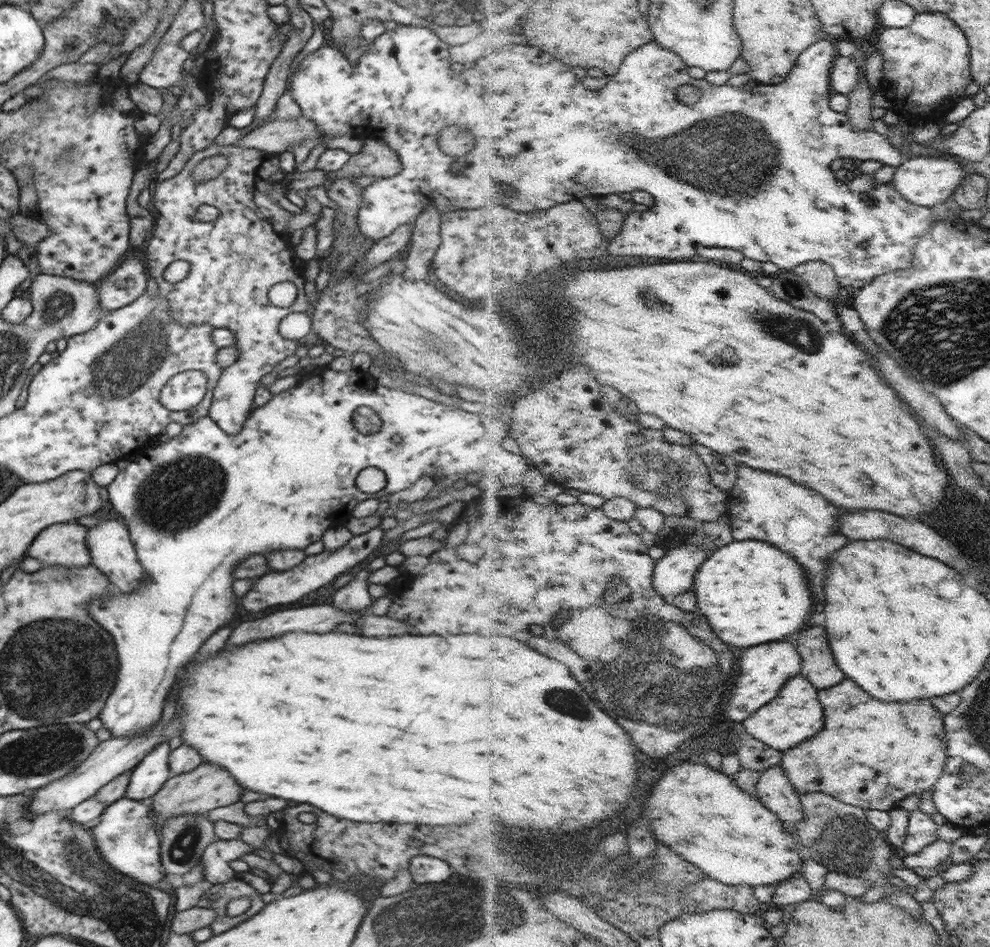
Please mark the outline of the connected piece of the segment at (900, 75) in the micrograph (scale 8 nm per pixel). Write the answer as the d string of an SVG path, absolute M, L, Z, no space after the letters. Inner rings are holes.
M918 13L912 26L906 28L887 27L880 35L879 42L876 45L876 51L882 51L885 54L885 81L884 83L890 90L890 94L895 102L893 111L900 114L900 118L904 121L910 121L914 126L918 126L921 122L926 122L929 118L943 119L944 116L954 108L955 104L964 100L966 97L966 86L974 80L971 74L971 45L967 41L967 35L964 34L962 27L960 27L953 19L948 18L946 13Z

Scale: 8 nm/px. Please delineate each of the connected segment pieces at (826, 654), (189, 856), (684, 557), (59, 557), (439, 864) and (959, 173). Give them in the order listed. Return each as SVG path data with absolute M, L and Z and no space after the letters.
M816 626L800 634L800 652L804 657L802 673L810 676L816 686L832 688L846 680L846 672L838 666L824 626Z
M200 814L168 818L159 831L161 863L166 874L190 872L208 845L218 840L214 823Z
M697 544L666 550L664 558L657 561L655 588L672 600L679 594L695 589L697 574L712 552Z
M56 524L38 534L38 538L28 548L28 556L40 560L43 566L82 567L91 564L91 556L86 542L87 527L78 524Z
M416 856L409 860L409 871L413 883L424 884L427 882L444 882L456 878L454 868L445 860L430 856Z
M919 155L906 158L903 165L898 167L893 181L910 202L933 207L935 204L942 204L949 197L953 197L955 190L959 188L967 175L968 173L964 171L959 162L946 160L943 157Z

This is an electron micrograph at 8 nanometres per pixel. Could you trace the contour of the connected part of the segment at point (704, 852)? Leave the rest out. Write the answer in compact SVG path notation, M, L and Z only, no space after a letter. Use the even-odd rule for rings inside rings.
M698 756L682 762L660 780L656 794L650 798L650 810L646 812L646 818L654 824L654 837L657 841L664 842L676 854L697 864L708 876L736 886L778 885L804 870L807 851L800 848L792 836L792 830L788 829L775 811L764 805L764 801L759 797L752 798L752 794L742 790L733 776L712 769Z

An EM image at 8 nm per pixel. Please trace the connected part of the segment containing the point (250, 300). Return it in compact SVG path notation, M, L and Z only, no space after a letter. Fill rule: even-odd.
M213 142L208 148L194 153L175 177L158 181L154 197L154 202L158 206L157 214L160 216L154 222L152 237L146 246L146 258L148 258L148 272L156 280L159 293L168 303L170 320L184 328L209 324L214 329L230 330L234 336L234 345L239 350L238 361L224 369L220 375L209 408L209 417L228 435L238 434L245 425L246 419L254 409L252 402L261 378L270 372L275 372L275 367L284 358L295 354L298 347L307 345L303 340L288 340L278 333L282 318L296 312L306 313L309 307L308 298L304 293L306 261L297 256L294 245L290 244L286 227L288 216L284 210L276 210L276 206L272 206L272 202L268 202L268 198L264 198L261 192L278 184L284 188L283 179L272 181L273 173L285 174L279 168L279 155L256 148L241 149L236 145L218 145ZM217 154L228 158L228 166L214 179L194 181L191 174L196 165L204 158ZM209 203L215 206L216 210L220 210L216 220L211 222L194 220L198 207ZM174 260L186 260L190 264L190 271L183 280L169 283L162 274ZM286 281L296 284L297 298L289 308L278 308L270 304L267 295L274 284Z

